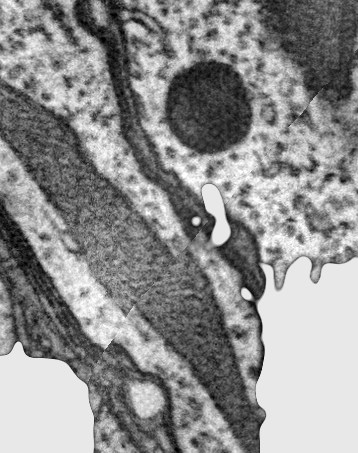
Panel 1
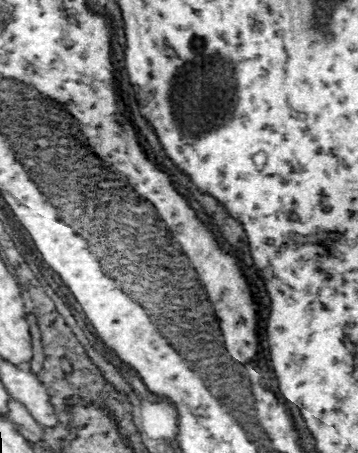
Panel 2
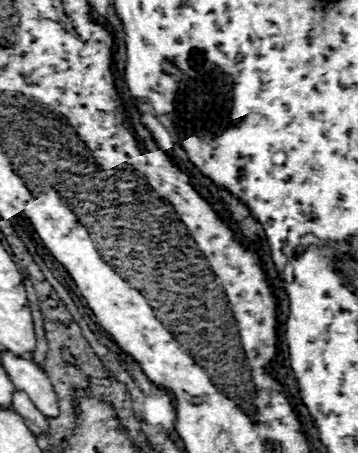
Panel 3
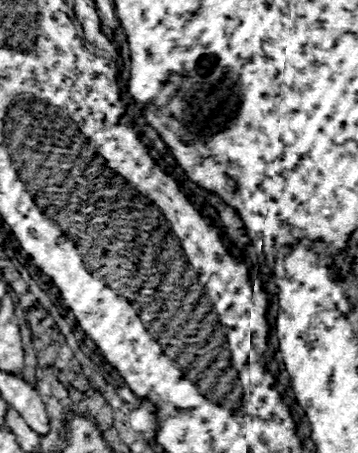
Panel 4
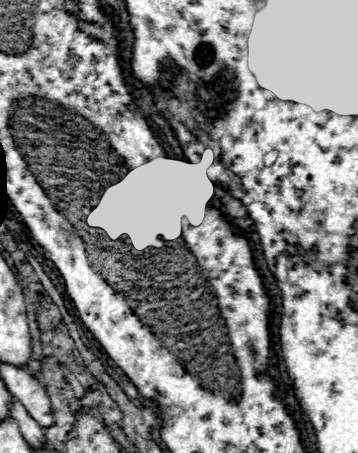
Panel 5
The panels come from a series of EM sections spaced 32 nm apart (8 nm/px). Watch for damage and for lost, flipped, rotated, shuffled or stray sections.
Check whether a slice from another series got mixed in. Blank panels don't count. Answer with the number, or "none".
none

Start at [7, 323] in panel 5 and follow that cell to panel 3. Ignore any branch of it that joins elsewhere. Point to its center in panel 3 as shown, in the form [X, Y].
[6, 310]

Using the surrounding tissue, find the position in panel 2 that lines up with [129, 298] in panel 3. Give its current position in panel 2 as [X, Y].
[128, 310]

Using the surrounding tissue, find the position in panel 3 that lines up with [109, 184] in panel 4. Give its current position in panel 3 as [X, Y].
[125, 176]

